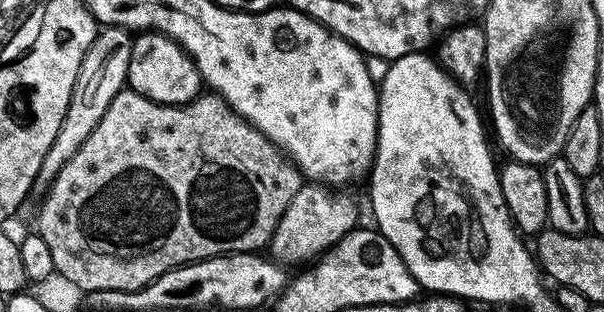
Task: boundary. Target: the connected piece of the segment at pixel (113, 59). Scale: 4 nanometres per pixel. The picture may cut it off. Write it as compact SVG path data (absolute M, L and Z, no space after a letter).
M103 26L95 35L93 44L89 44L89 52L85 52L85 60L81 60L81 68L77 72L77 80L73 84L73 96L69 96L69 108L65 112L65 120L61 120L61 128L57 132L57 140L45 152L45 160L41 164L39 182L49 184L55 174L77 152L101 124L101 116L109 112L109 104L127 86L129 72L129 56L131 55L132 35L121 26Z

